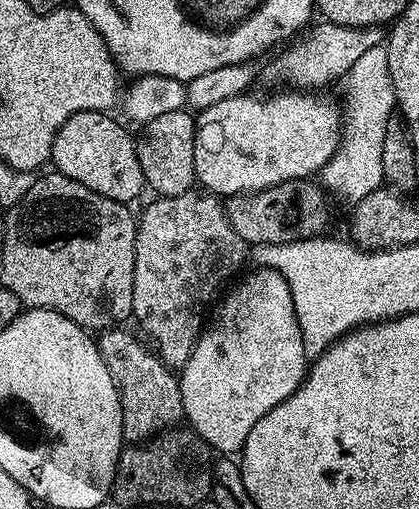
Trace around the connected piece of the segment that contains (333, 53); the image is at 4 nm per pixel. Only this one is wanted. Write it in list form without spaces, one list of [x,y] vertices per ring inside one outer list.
[[[319,23],[310,30],[311,35],[299,42],[297,45],[288,46],[287,50],[280,55],[276,61],[271,61],[262,66],[261,77],[269,84],[275,85],[278,81],[288,81],[288,86],[299,91],[319,91],[322,85],[330,81],[346,78],[347,72],[369,51],[369,47],[383,45],[385,33],[378,25],[361,27],[345,27],[344,25],[332,25],[330,23]]]

